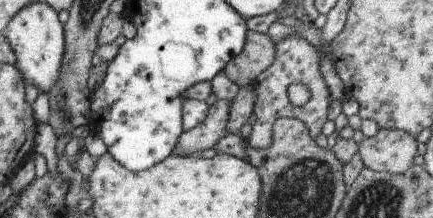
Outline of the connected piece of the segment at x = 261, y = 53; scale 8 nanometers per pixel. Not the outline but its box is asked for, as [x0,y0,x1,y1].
[224,30,275,87]

